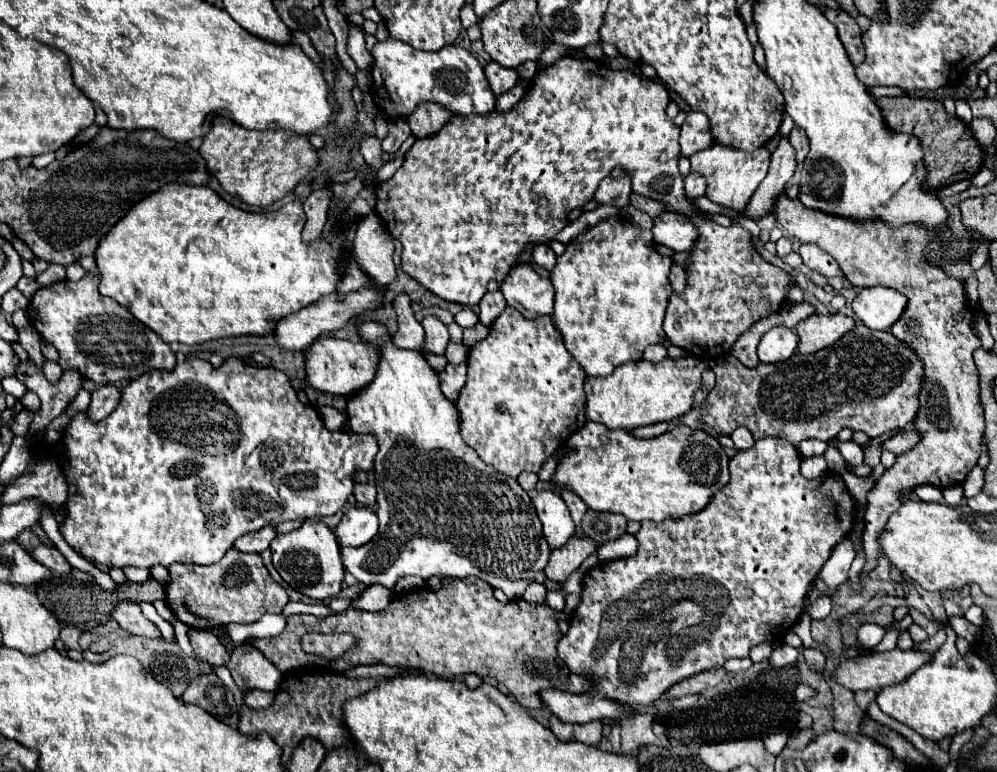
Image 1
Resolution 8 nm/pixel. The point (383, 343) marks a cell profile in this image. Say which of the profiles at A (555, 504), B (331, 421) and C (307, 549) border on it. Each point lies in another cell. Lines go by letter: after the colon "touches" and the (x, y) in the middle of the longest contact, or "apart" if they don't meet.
A: touches (540, 522)
B: touches (347, 416)
C: touches (341, 560)

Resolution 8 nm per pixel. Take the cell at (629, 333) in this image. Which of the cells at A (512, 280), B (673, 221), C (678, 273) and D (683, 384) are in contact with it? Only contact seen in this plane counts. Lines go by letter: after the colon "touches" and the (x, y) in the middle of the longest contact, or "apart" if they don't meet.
A: touches (554, 294)
B: touches (653, 236)
C: touches (668, 278)
D: touches (617, 366)

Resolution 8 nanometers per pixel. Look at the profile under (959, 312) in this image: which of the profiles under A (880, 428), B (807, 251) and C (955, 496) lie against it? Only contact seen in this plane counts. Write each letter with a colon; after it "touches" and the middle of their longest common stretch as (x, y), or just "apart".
A: touches (922, 368)
B: touches (825, 252)
C: touches (952, 486)

